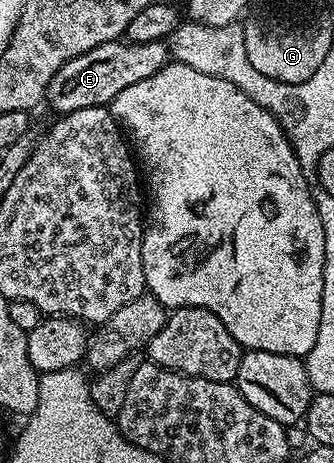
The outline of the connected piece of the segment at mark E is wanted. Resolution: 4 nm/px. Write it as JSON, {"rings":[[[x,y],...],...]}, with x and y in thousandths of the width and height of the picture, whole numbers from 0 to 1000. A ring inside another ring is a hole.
{"rings":[[[347,89],[290,97],[290,106],[266,106],[266,114],[243,114],[243,123],[219,123],[171,149],[141,186],[138,229],[153,229],[177,248],[204,248],[231,235],[320,231],[344,216],[350,201],[362,201],[362,192],[386,192],[386,184],[410,184],[410,175],[458,166],[458,158],[479,153],[503,132],[506,102],[488,89]]]}

